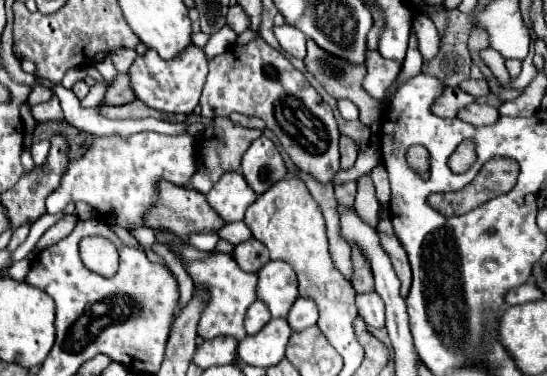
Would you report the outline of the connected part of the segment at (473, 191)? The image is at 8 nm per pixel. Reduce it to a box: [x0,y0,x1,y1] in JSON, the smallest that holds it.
[428,158,518,216]

